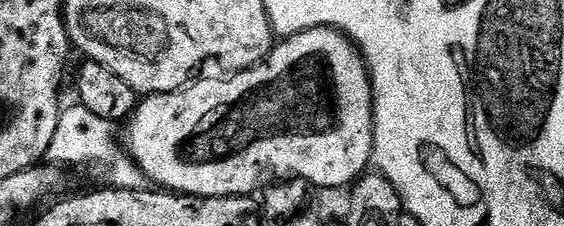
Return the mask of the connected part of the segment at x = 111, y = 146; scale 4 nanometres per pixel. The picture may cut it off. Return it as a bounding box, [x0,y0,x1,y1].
[45,103,154,192]

